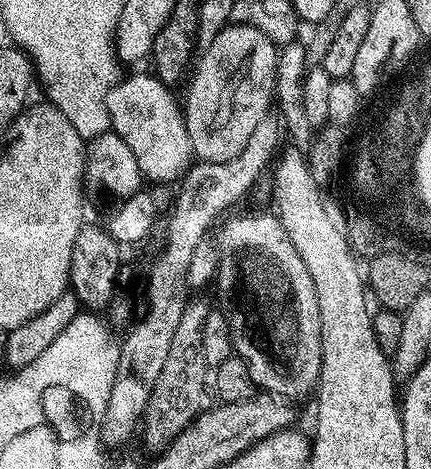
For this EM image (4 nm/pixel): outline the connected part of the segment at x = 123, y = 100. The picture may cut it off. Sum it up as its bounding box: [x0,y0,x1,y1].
[106,73,192,183]

